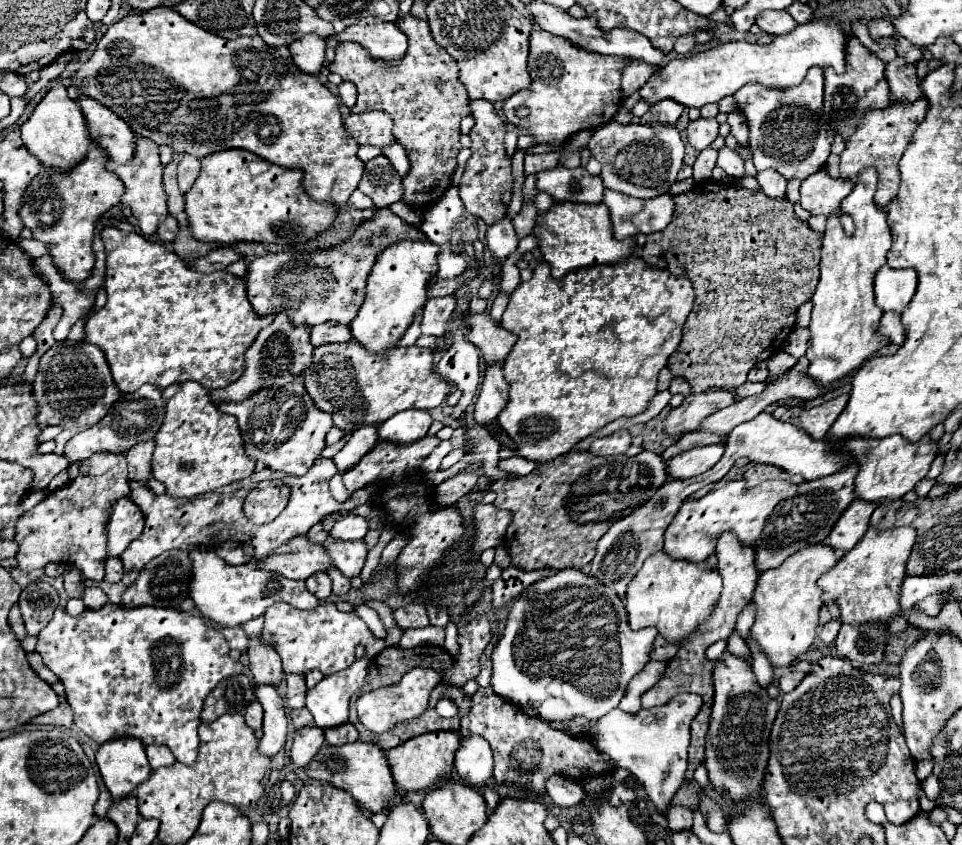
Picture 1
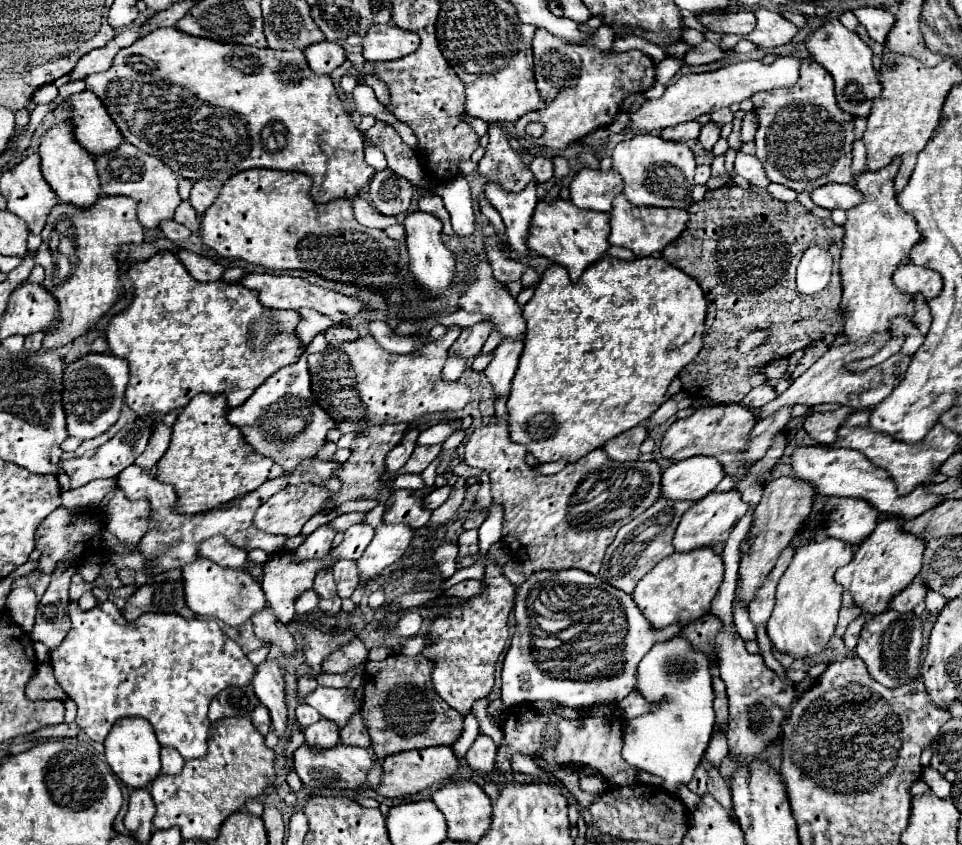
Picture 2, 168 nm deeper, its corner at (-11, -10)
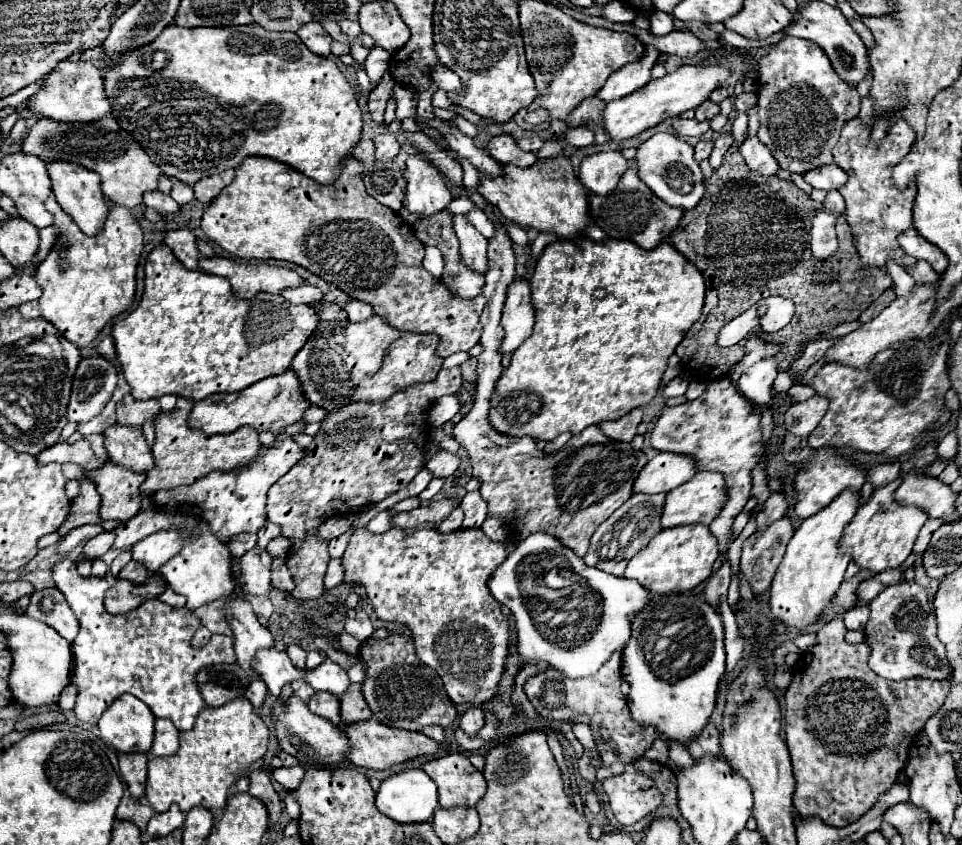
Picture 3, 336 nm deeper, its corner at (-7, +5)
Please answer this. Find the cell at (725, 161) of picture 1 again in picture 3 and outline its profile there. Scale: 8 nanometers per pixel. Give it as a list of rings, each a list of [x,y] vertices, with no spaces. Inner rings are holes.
[[[748,137],[738,149],[740,149],[746,165],[750,169],[758,171],[760,175],[776,175],[776,171],[780,169],[776,159],[770,155],[766,145],[760,143],[758,137]]]

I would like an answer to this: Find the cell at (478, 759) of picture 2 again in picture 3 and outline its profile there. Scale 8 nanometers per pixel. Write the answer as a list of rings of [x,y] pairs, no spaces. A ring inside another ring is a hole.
[[[470,707],[462,717],[460,717],[460,729],[466,735],[474,735],[482,729],[484,725],[484,713],[480,707]]]

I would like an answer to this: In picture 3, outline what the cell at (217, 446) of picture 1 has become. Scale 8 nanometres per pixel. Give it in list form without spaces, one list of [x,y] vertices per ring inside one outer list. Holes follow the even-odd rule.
[[[178,397],[174,411],[158,415],[156,425],[154,425],[156,441],[152,447],[152,455],[154,455],[156,465],[154,465],[154,469],[150,469],[146,473],[146,481],[140,487],[142,493],[152,493],[152,491],[160,491],[160,489],[174,489],[180,485],[192,485],[194,481],[206,477],[212,471],[226,473],[226,471],[244,467],[258,457],[262,443],[260,443],[255,429],[246,426],[234,433],[206,435],[204,431],[192,429],[188,425],[192,405],[194,405],[192,399]]]

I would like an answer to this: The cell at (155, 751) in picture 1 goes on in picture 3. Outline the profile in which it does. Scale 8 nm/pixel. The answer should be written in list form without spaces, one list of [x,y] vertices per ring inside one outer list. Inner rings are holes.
[[[156,719],[156,737],[154,737],[154,745],[150,749],[150,755],[156,755],[156,757],[174,755],[180,747],[178,737],[180,737],[180,731],[174,727],[172,721]]]

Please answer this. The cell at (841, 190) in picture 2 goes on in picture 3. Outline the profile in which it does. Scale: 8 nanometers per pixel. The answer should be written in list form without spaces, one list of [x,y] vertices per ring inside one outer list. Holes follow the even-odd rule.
[[[826,165],[826,167],[812,169],[810,173],[804,175],[804,179],[806,179],[814,189],[832,191],[832,189],[840,189],[840,187],[848,181],[848,175],[846,175],[838,165]]]

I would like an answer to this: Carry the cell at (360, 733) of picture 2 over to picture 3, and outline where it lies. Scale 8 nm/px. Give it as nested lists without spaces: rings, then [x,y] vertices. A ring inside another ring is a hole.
[[[350,683],[348,691],[340,697],[340,713],[342,713],[342,723],[352,725],[360,723],[372,717],[364,697],[362,697],[362,685],[360,683]]]

